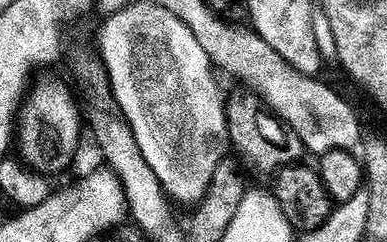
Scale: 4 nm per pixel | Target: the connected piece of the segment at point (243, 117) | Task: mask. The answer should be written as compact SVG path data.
M240 88L242 90L234 90L231 94L227 95L225 99L225 111L227 120L227 139L231 141L233 146L240 152L239 157L254 170L262 170L266 174L273 173L284 165L293 165L304 154L304 147L297 136L292 130L285 128L285 125L276 118L267 109L259 94L250 88Z

